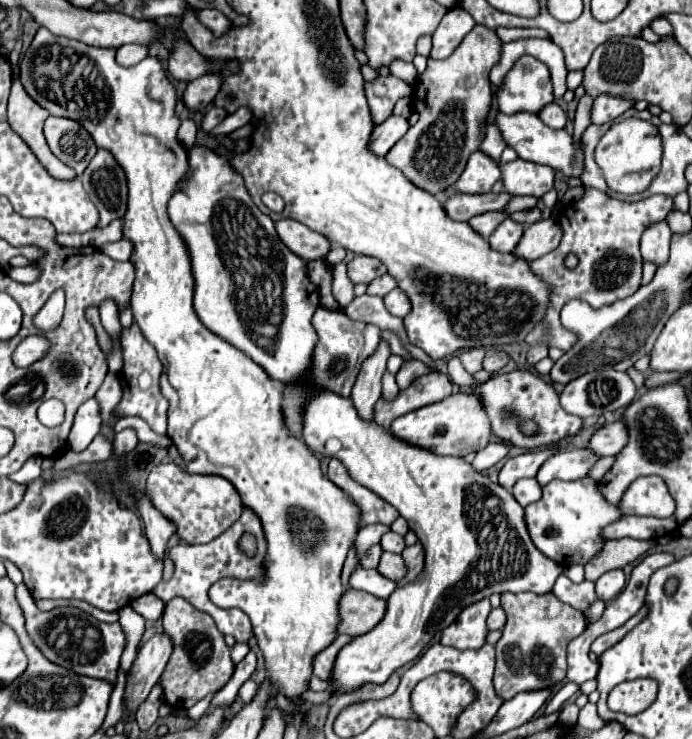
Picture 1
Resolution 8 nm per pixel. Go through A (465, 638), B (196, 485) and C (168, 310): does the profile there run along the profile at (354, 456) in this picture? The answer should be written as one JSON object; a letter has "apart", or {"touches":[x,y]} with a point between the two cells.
{"A":{"touches":[463,609]},"B":"apart","C":{"touches":[307,445]}}

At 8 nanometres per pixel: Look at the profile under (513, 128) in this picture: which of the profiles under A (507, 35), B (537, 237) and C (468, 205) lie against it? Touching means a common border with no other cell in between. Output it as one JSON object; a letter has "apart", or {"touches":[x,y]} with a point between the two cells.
{"A":"apart","B":"apart","C":"apart"}

